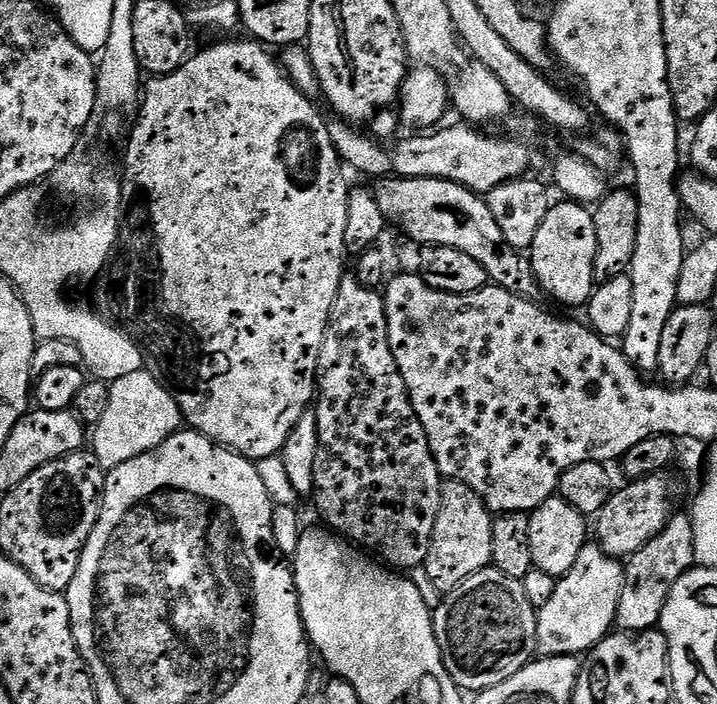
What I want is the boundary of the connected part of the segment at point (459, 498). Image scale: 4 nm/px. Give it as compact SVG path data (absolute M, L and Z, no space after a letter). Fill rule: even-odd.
M460 480L443 481L440 490L440 509L434 522L430 550L422 567L430 574L430 582L442 594L453 592L466 578L474 578L483 568L492 564L494 554L494 513L478 498L470 486Z

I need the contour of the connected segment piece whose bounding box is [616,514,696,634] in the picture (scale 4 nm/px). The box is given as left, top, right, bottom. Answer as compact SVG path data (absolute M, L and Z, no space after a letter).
M673 514L670 522L624 564L624 585L616 611L616 624L629 634L655 629L660 615L678 582L696 564L694 526L691 515Z

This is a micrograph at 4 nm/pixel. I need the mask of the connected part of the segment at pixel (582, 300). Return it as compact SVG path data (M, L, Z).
M575 202L553 203L546 214L546 222L538 229L538 235L530 249L532 269L536 283L544 288L560 304L576 308L587 305L588 299L596 291L596 251L598 238L594 230L592 212L585 205Z

